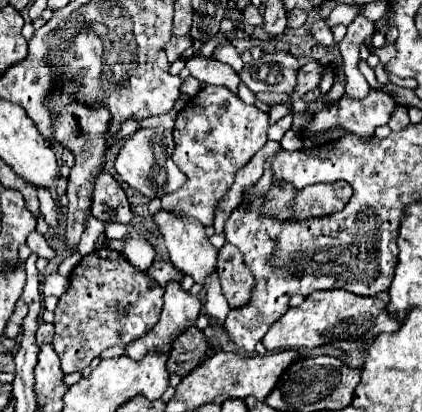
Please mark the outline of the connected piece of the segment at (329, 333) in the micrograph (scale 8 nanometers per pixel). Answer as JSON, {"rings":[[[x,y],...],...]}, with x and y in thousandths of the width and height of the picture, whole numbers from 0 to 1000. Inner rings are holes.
{"rings":[[[818,701],[794,706],[746,706],[709,745],[685,745],[685,755],[656,774],[633,813],[623,818],[623,837],[633,852],[652,847],[713,847],[713,842],[756,842],[784,828],[808,823],[889,823],[898,808],[941,803],[945,784],[917,760],[917,706],[889,721],[846,721]]]}

